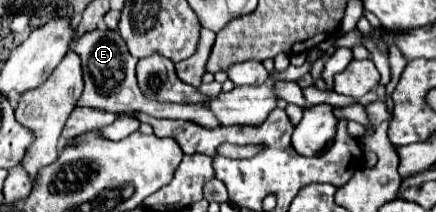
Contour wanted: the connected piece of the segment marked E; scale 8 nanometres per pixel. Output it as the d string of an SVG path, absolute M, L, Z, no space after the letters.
M92 30L82 34L72 48L82 58L82 72L84 72L84 92L78 100L78 106L92 106L92 108L106 108L114 112L144 112L154 118L178 118L178 120L194 120L202 128L216 128L218 120L208 108L194 106L194 104L160 104L156 100L146 100L136 84L136 58L130 56L126 42L116 30Z

